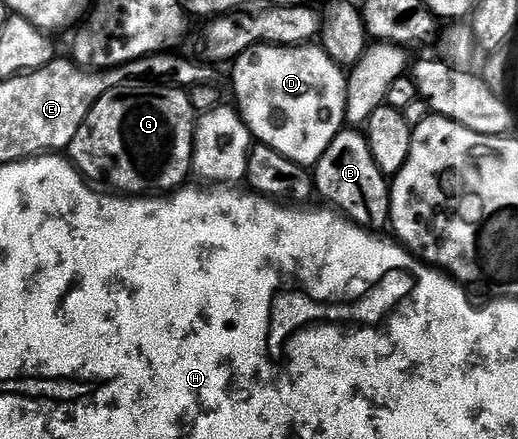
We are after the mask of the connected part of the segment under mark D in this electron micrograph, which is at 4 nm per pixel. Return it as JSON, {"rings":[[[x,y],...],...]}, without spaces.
{"rings":[[[259,43],[256,47],[247,49],[241,55],[232,60],[233,63],[233,95],[237,98],[236,110],[240,111],[241,119],[249,126],[249,132],[253,134],[258,143],[266,143],[275,153],[283,153],[291,161],[295,161],[301,167],[312,168],[327,153],[327,145],[335,141],[335,137],[346,126],[345,106],[347,105],[347,85],[349,80],[346,72],[338,63],[328,55],[319,45],[302,45],[299,47],[274,47],[271,43]]]}

